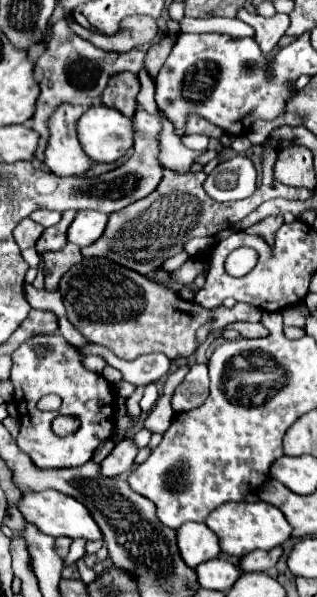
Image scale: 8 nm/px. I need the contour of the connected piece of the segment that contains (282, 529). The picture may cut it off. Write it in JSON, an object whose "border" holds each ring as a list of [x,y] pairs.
{"border":[[[227,502],[209,514],[205,524],[219,536],[221,550],[237,558],[253,550],[275,548],[291,536],[291,524],[283,516],[283,512],[267,502]]]}

